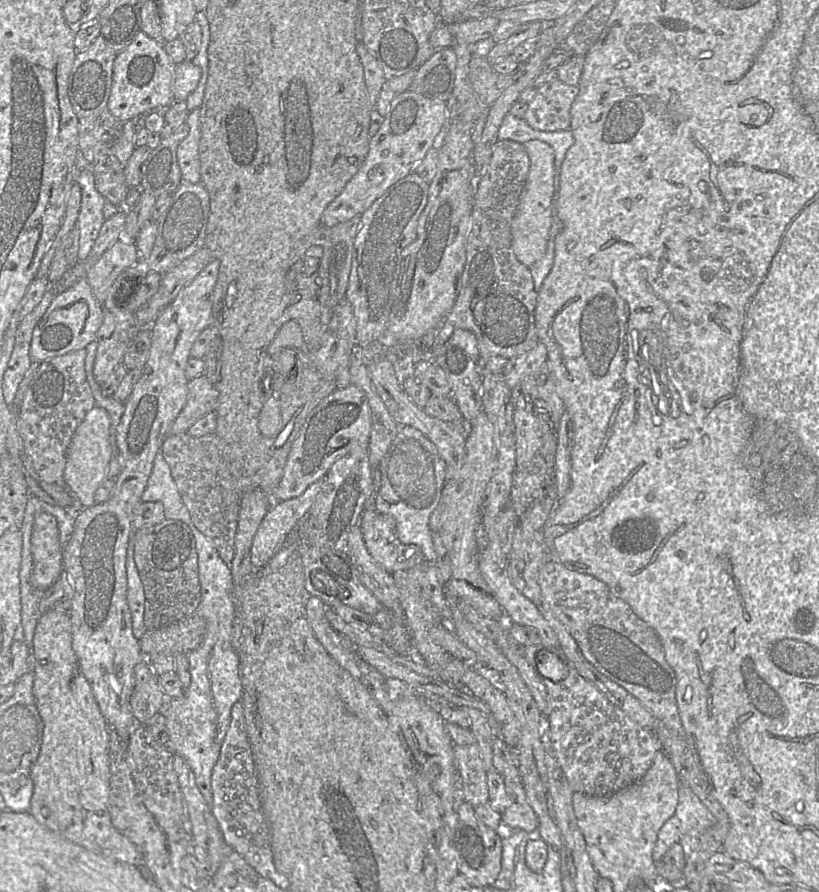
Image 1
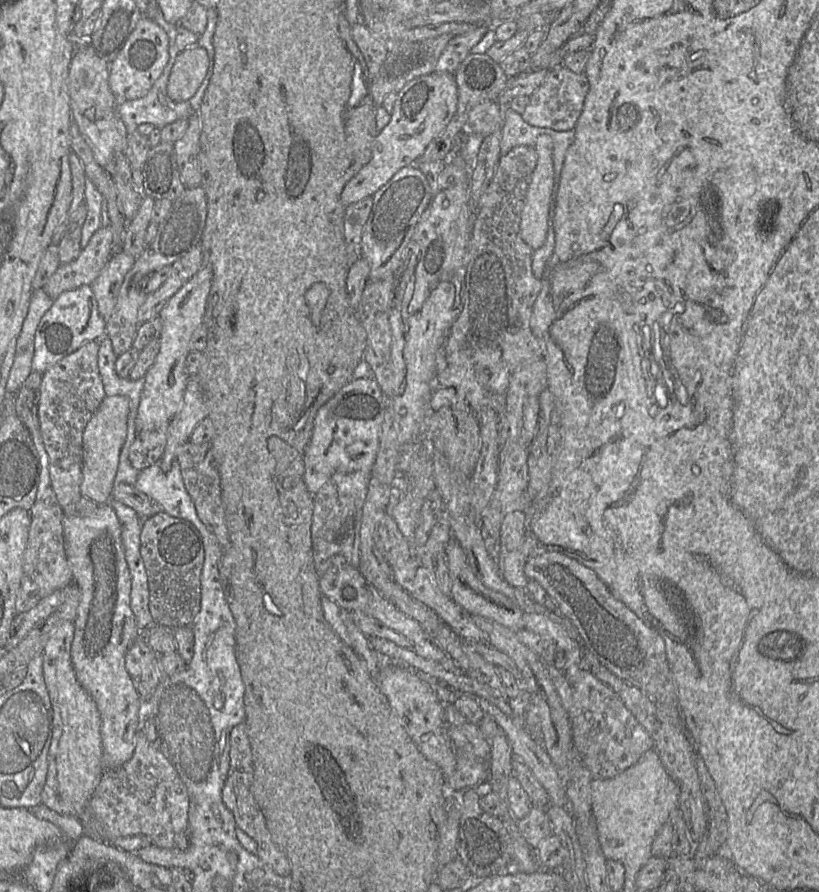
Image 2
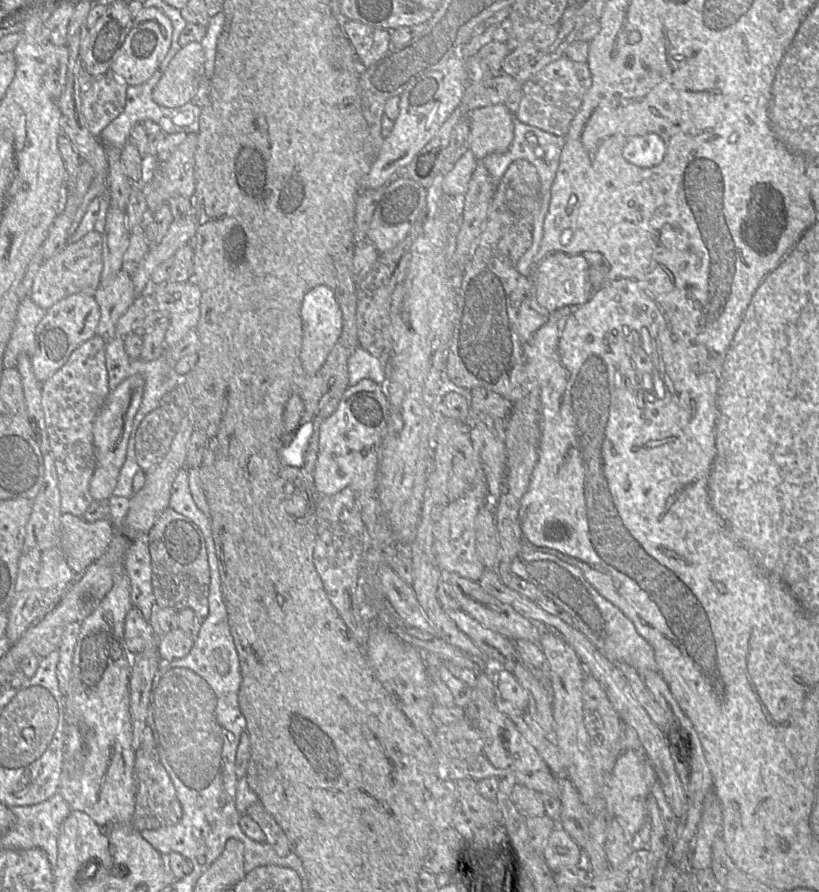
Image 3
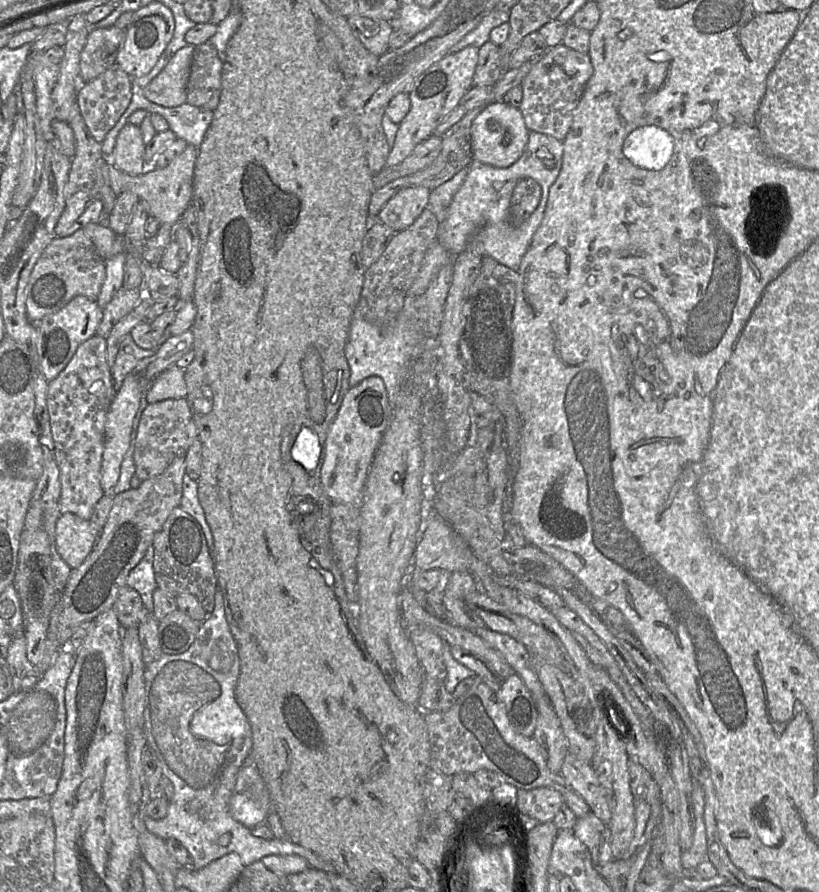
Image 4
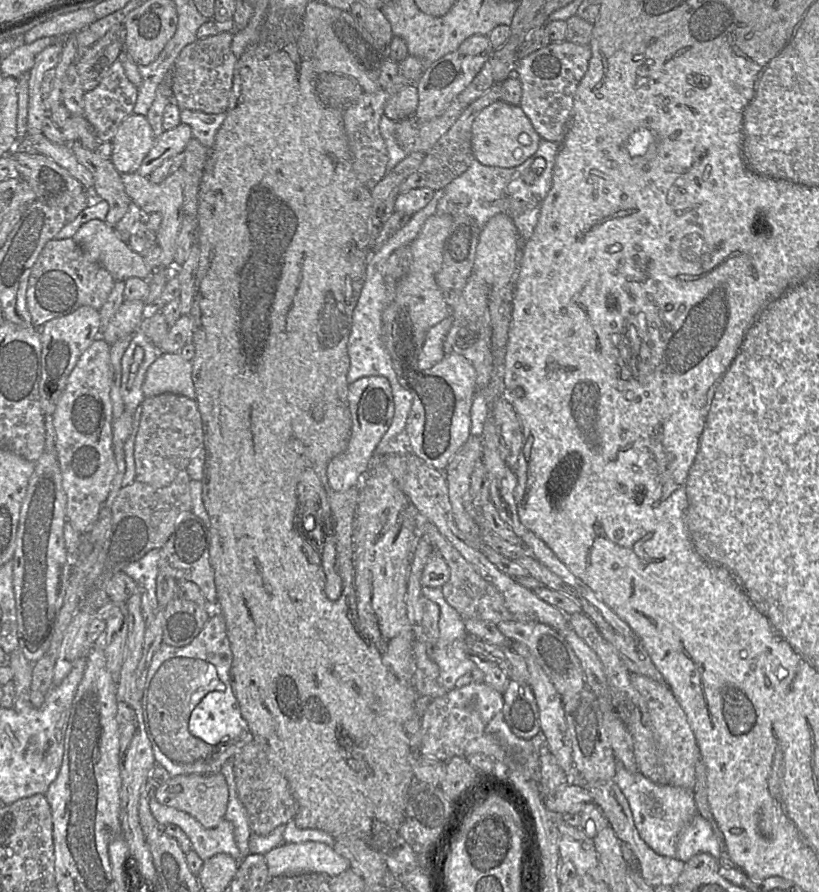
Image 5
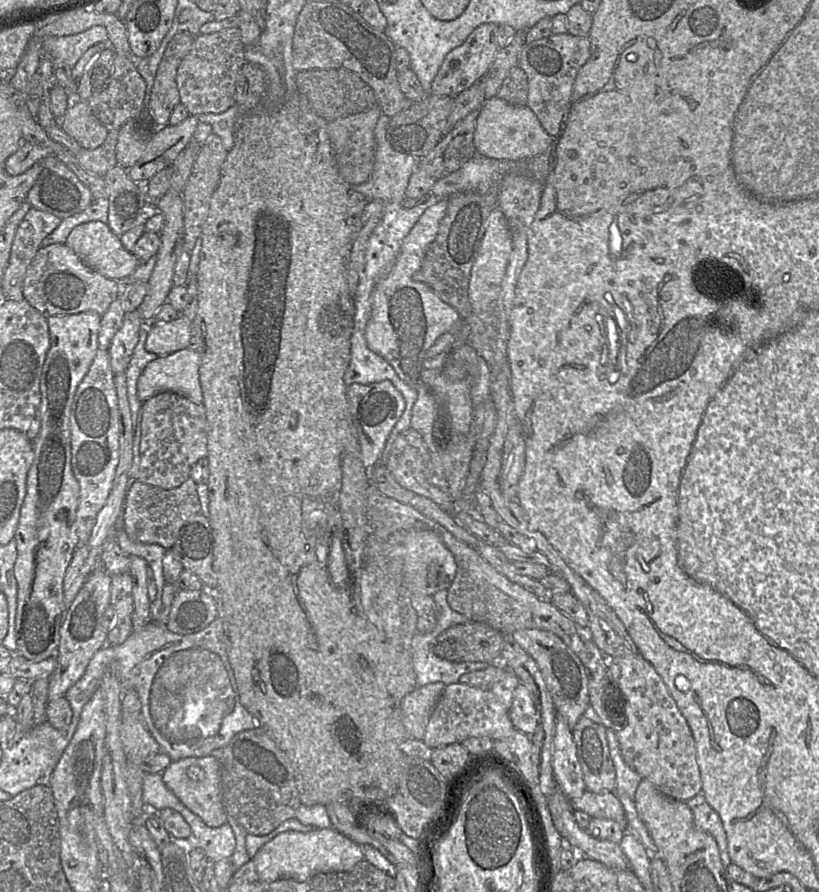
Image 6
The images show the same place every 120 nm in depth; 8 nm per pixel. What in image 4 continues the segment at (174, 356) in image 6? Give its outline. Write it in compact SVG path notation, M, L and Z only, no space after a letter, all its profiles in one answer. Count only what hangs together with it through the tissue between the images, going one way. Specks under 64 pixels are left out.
M173 365L154 380L146 396L148 403L156 403L167 399L186 398L186 394L184 370Z

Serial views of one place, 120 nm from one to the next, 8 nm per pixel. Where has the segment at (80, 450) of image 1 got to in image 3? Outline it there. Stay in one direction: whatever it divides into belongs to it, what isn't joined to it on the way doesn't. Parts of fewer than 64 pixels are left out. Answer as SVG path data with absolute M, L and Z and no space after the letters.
M140 374L125 379L111 391L100 409L93 425L93 444L96 466L90 480L89 492L94 500L109 500L117 485L121 468L126 459L128 440L134 417L139 409L145 387Z

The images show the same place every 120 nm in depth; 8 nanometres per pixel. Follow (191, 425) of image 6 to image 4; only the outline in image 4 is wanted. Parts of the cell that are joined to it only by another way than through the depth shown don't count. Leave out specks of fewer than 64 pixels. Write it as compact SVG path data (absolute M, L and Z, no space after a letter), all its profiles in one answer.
M186 398L148 403L141 416L135 443L136 475L145 481L161 474L176 458L185 456L197 438L197 428Z

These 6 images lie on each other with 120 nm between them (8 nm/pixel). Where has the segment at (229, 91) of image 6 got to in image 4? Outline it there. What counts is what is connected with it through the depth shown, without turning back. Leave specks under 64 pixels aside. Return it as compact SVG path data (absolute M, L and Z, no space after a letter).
M210 42L194 48L187 83L186 102L200 109L214 111L219 104L223 62Z

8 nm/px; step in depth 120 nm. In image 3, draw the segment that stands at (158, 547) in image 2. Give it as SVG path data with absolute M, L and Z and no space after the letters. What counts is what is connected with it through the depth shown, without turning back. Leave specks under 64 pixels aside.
M167 508L148 532L148 544L155 603L177 611L190 608L205 619L209 611L210 570L200 528L189 518Z

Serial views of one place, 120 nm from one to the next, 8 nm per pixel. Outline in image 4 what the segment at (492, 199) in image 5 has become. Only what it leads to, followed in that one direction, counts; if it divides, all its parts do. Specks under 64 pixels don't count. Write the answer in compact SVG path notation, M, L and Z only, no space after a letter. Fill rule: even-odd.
M530 131L528 143L522 156L511 166L499 168L488 164L484 164L478 160L473 160L468 167L468 174L447 210L445 218L439 223L437 231L437 240L450 253L450 255L458 256L463 252L468 244L474 244L474 247L484 256L491 256L499 263L517 271L520 268L522 259L527 252L532 239L539 228L546 210L549 192L552 184L557 179L563 163L563 141L553 136L543 134L536 131ZM545 149L555 160L555 166L548 168L538 156L538 150ZM524 178L532 178L537 181L542 189L541 200L535 211L519 225L513 225L510 219L511 198L513 190L517 182Z

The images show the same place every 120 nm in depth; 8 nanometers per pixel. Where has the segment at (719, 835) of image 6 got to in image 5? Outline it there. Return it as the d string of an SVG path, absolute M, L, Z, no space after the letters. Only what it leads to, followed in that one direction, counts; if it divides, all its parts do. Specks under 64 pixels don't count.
M697 813L679 833L679 837L676 843L675 858L685 863L697 854L709 853L718 859L723 851L723 843L721 842L721 839L718 839L713 832L711 824L707 820L705 820L699 813Z

